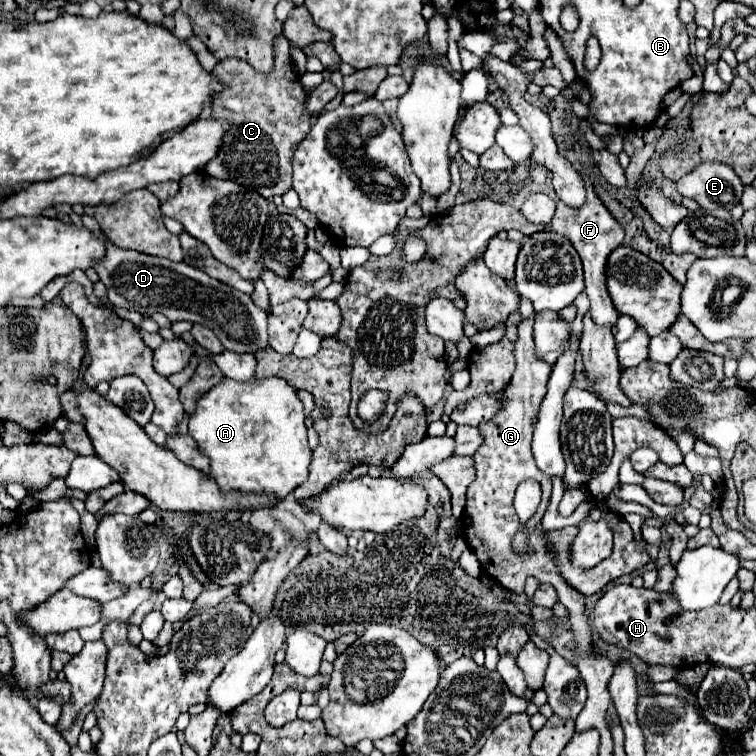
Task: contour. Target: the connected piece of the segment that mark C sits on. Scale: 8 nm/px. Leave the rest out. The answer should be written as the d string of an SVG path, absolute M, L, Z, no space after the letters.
M283 34L275 38L273 42L275 60L273 60L273 70L269 74L259 74L251 66L239 64L237 58L219 60L211 72L223 84L223 90L213 94L211 118L227 120L229 130L225 132L217 158L213 158L209 166L205 166L205 172L219 180L233 180L241 186L249 186L251 190L257 190L263 198L273 198L291 188L291 156L293 156L291 146L295 142L301 142L305 134L311 130L311 116L305 110L305 92L299 82L299 76L293 72L289 48L291 44Z

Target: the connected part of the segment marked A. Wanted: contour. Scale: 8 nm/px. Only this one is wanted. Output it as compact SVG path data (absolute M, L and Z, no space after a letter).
M221 378L207 394L197 400L197 408L189 420L189 436L197 442L199 450L211 458L211 478L217 480L221 490L245 490L267 492L277 498L285 498L307 478L307 466L311 462L311 448L307 446L307 428L303 424L305 408L297 396L297 390L283 378L251 378L237 382Z

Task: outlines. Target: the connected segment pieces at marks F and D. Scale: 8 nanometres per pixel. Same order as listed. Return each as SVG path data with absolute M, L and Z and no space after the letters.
M585 182L585 188L587 188L587 202L581 206L581 208L569 208L565 204L557 204L557 210L555 210L555 216L551 220L551 228L569 238L569 242L573 244L573 248L579 252L581 256L581 262L583 262L583 270L585 270L585 292L591 300L591 318L597 326L605 326L605 324L615 324L619 314L617 310L613 308L613 302L607 294L607 288L605 288L605 262L607 262L607 256L613 248L621 246L623 244L623 228L617 226L615 218L607 212L607 208L603 206L603 202L597 198L597 194L593 192L593 184L591 182Z
M105 240L105 256L93 264L99 280L107 288L109 300L127 310L141 314L161 312L169 322L187 320L209 326L221 340L225 350L239 354L255 354L269 346L267 342L267 312L261 310L247 294L209 278L203 270L185 262L169 262L167 258L153 258L133 250L121 250Z

